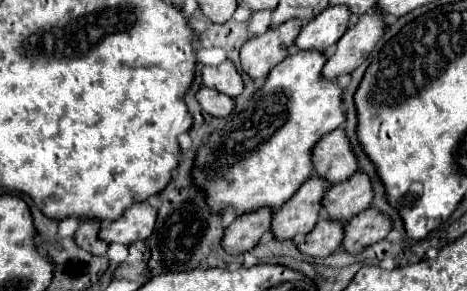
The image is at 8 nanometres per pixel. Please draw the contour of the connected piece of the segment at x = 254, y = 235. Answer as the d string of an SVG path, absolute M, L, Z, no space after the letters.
M261 208L235 218L223 232L223 250L231 256L249 252L259 242L263 232L269 230L271 214L271 210Z

